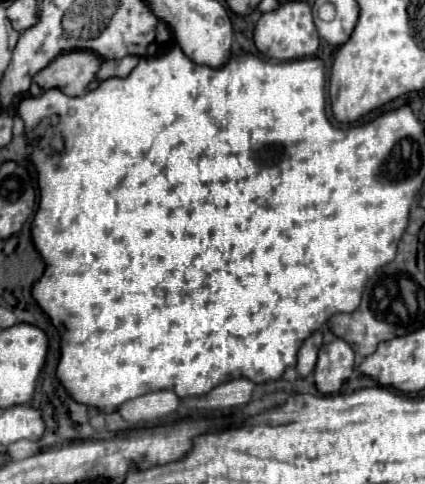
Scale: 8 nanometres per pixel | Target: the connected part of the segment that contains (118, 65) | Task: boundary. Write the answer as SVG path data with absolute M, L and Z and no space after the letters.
M123 57L123 59L109 59L97 73L97 81L109 79L109 77L127 77L133 67L137 65L137 57Z

